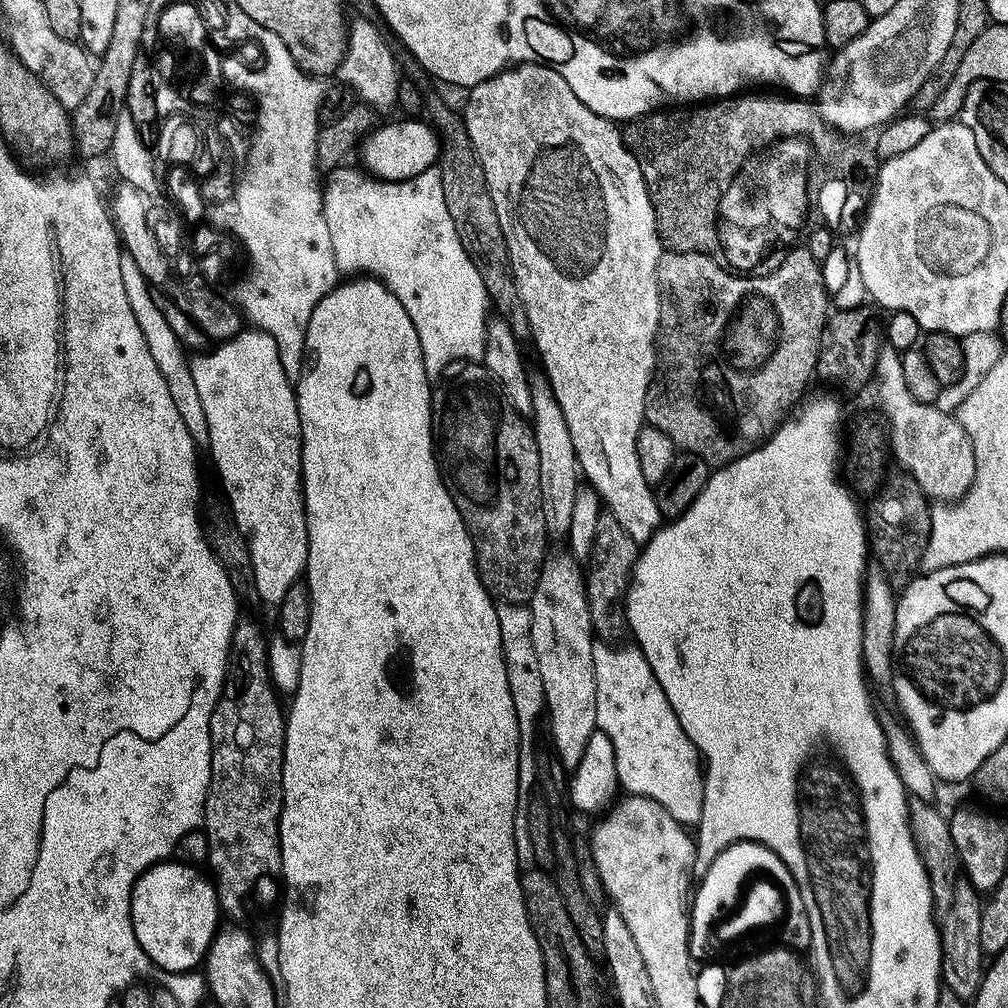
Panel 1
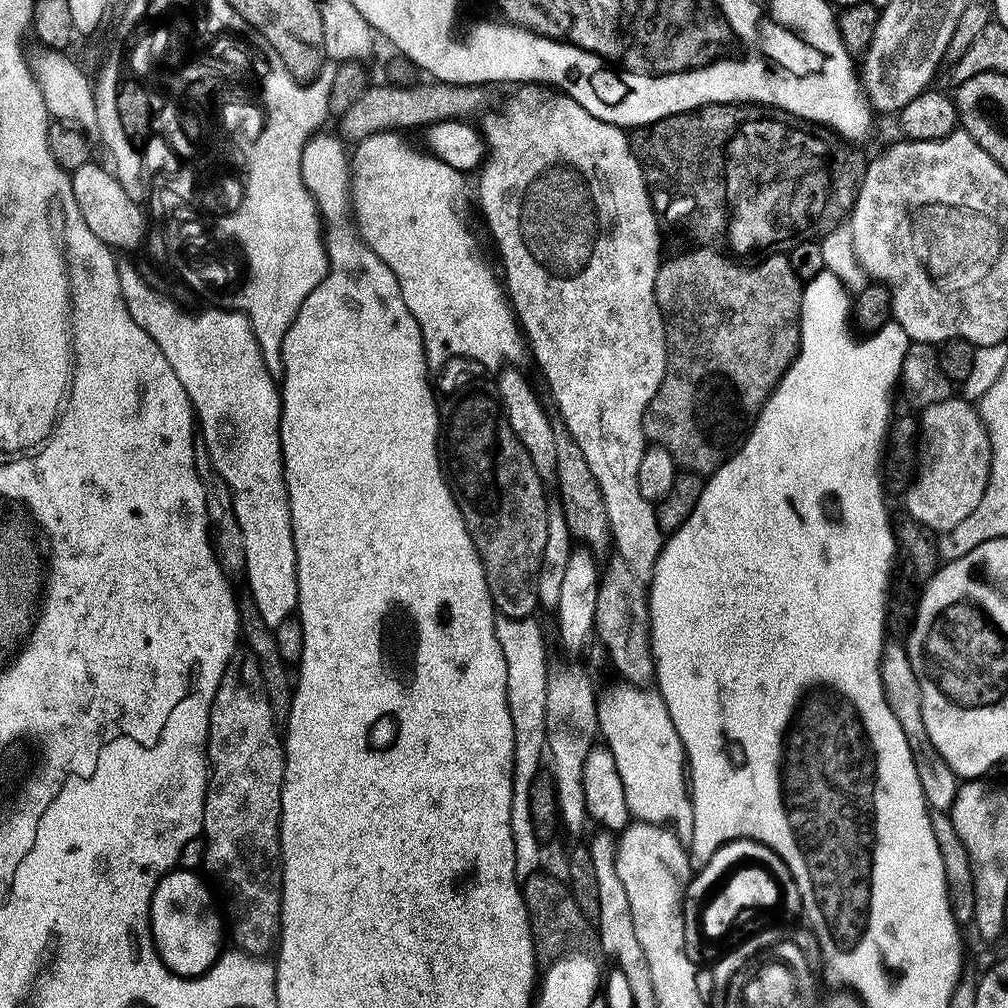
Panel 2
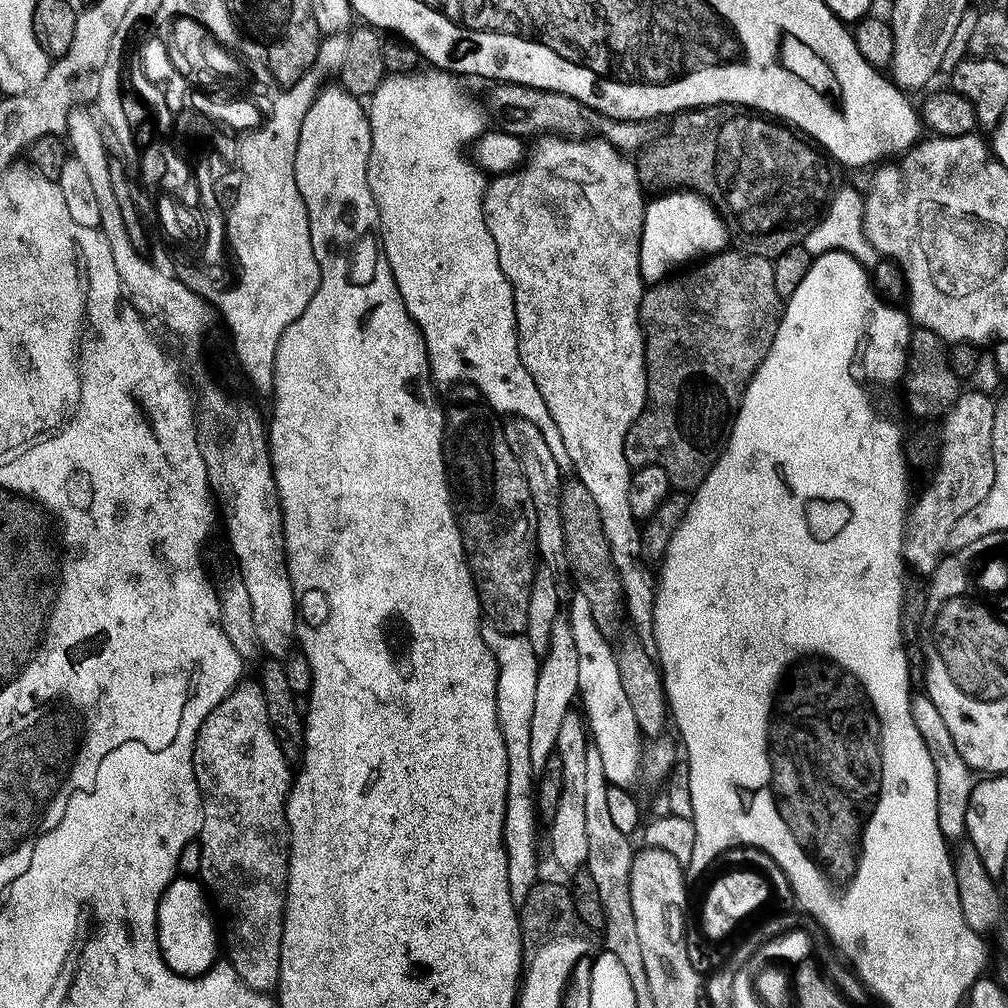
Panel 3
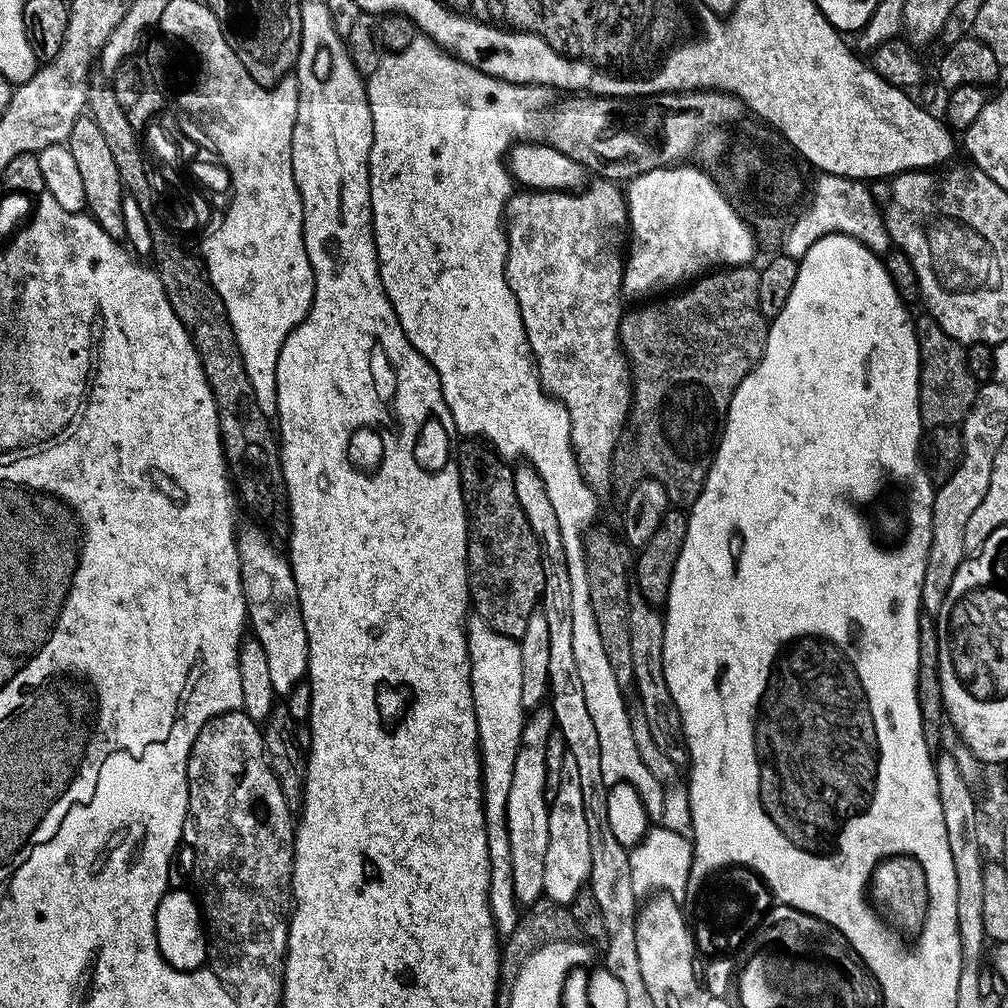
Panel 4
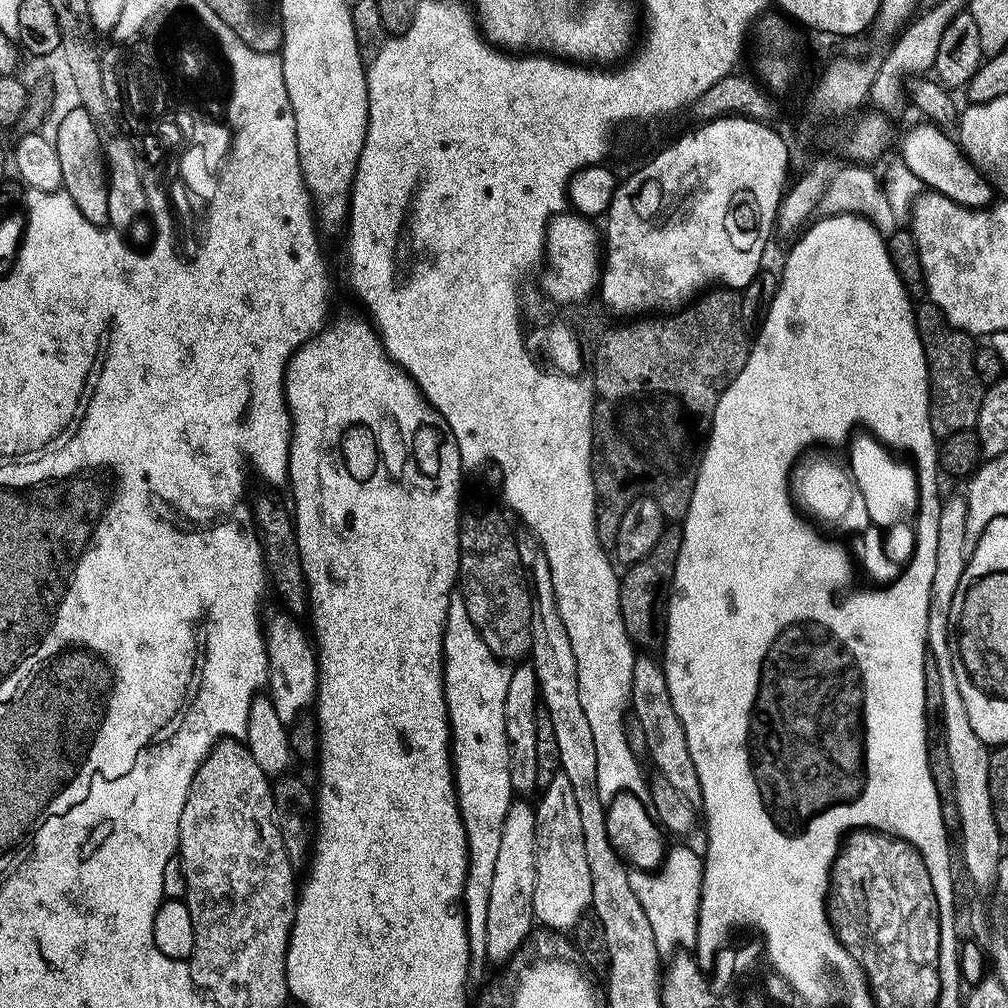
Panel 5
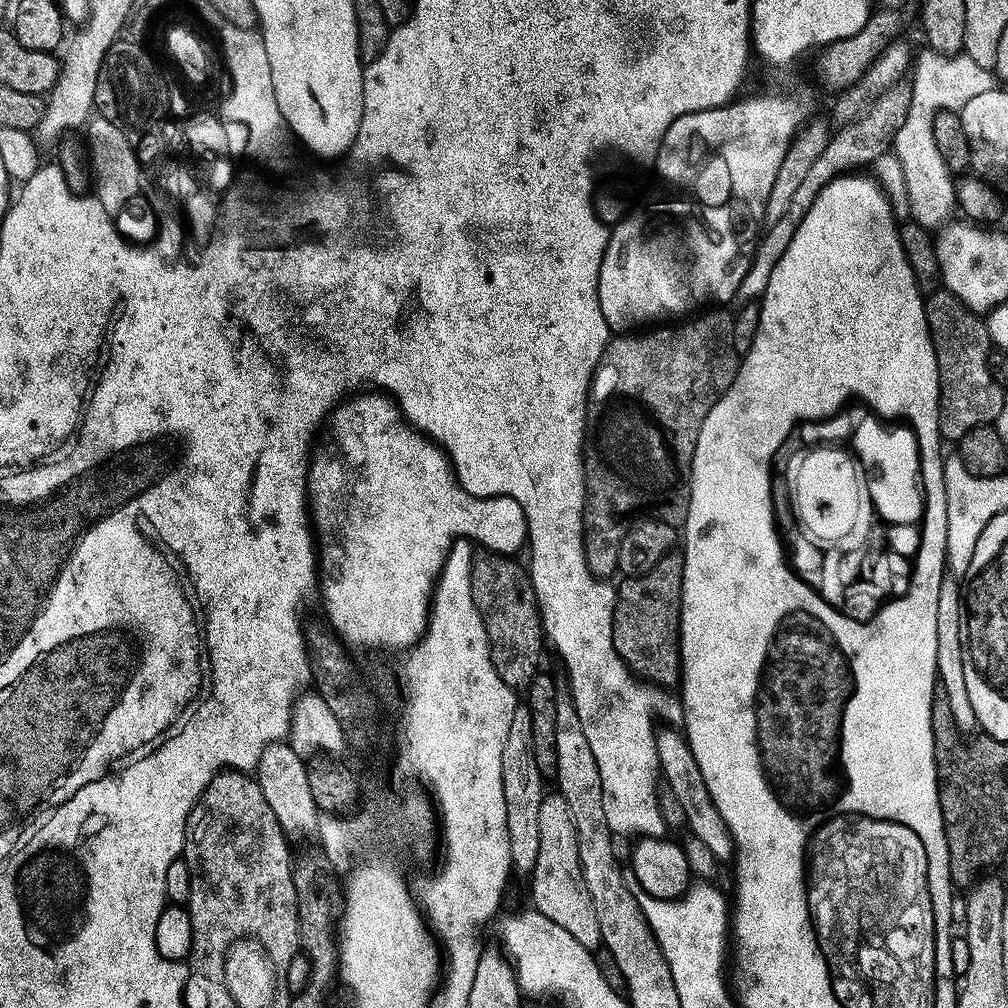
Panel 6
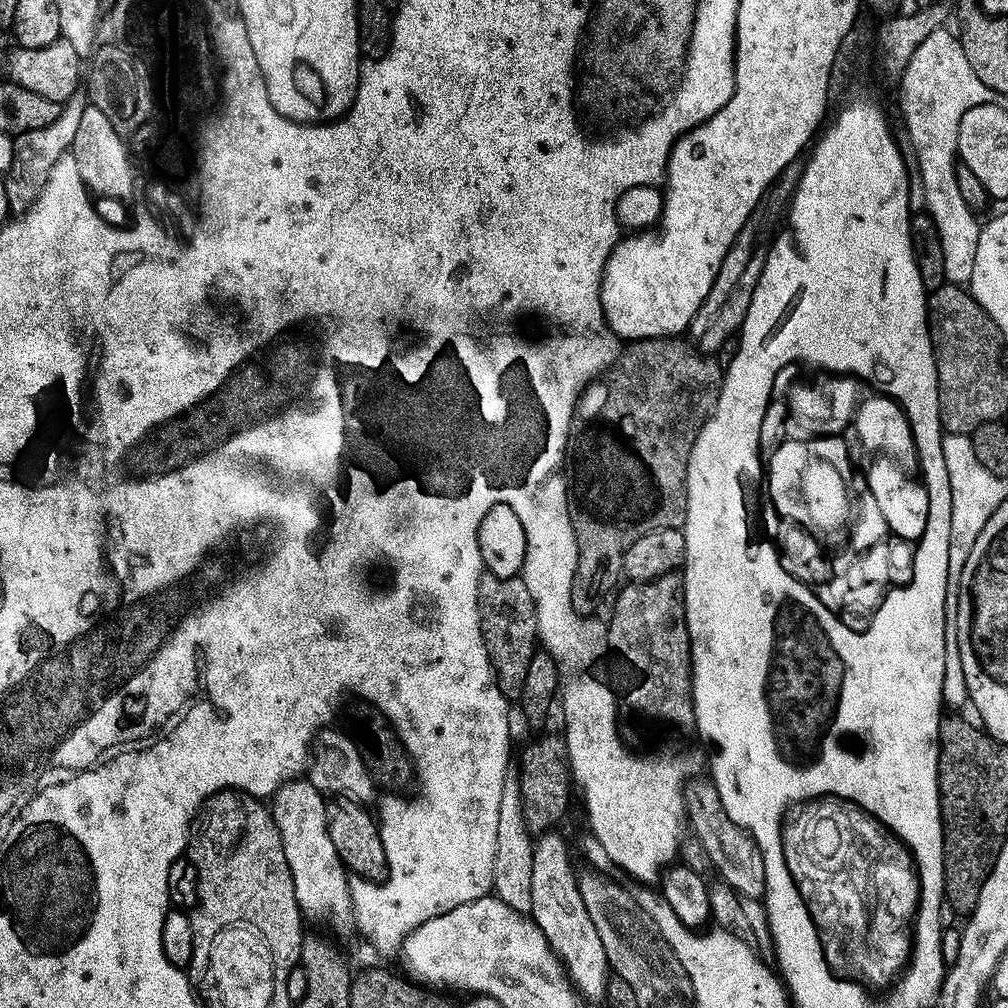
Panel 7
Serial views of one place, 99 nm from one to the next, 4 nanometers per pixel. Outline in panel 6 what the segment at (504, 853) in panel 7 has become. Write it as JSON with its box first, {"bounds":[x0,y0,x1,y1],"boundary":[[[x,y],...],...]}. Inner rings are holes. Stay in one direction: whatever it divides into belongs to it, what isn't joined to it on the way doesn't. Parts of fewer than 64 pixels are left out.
{"bounds":[501,706,544,875],"boundary":[[[517,706],[514,716],[510,718],[510,730],[506,730],[505,745],[502,746],[501,773],[502,773],[502,792],[506,807],[506,826],[507,838],[510,842],[510,852],[512,867],[517,875],[531,875],[536,865],[538,856],[538,811],[541,806],[541,798],[544,795],[542,783],[544,777],[538,770],[537,762],[534,760],[532,742],[534,738],[533,730],[530,726],[530,710],[527,706]]]}

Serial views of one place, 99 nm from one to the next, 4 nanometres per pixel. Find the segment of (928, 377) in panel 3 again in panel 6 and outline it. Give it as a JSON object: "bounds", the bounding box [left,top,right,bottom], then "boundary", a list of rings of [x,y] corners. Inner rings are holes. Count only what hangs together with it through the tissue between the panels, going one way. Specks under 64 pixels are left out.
{"bounds":[924,290,1006,442],"boundary":[[[937,290],[927,293],[924,313],[938,362],[940,434],[945,441],[959,442],[966,430],[992,424],[1002,410],[1006,392],[988,365],[988,355],[994,352],[994,345],[987,323],[977,313],[971,312],[953,292]]]}

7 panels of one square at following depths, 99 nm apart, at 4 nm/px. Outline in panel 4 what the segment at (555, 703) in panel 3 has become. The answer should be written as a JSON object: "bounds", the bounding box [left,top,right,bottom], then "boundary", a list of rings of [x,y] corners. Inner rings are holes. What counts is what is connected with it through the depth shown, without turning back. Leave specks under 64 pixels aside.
{"bounds":[504,706,555,906],"boundary":[[[541,706],[526,719],[521,734],[519,752],[514,762],[514,775],[510,790],[505,796],[504,814],[510,848],[509,879],[513,882],[515,896],[521,905],[528,906],[543,895],[545,884],[545,856],[549,846],[548,798],[544,796],[546,780],[550,778],[545,762],[546,746],[555,731],[551,707]]]}

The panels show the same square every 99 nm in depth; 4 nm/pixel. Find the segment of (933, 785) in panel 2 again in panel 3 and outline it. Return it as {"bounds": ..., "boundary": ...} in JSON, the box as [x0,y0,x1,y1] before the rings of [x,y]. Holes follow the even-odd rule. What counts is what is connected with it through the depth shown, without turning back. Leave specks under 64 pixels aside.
{"bounds":[911,694,974,839],"boundary":[[[926,694],[913,695],[911,708],[913,724],[918,728],[918,734],[922,734],[922,740],[926,744],[926,750],[935,772],[936,805],[938,806],[938,824],[945,839],[961,839],[965,835],[966,810],[974,785],[974,774],[968,763],[962,759],[953,744],[950,730],[946,730],[946,724],[942,722],[942,716],[938,714],[938,708]]]}

